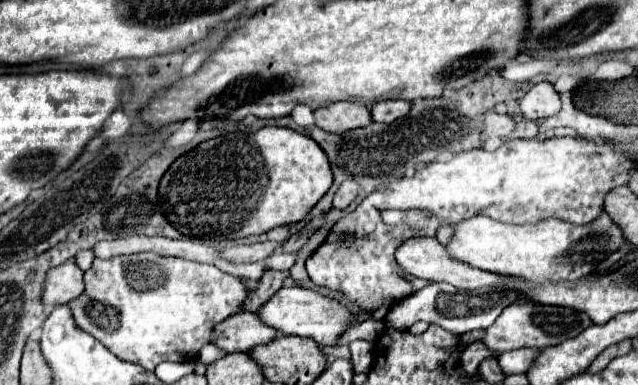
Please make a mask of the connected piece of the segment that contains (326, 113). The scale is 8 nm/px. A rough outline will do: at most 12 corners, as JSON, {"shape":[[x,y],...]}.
{"shape":[[335,102],[317,108],[315,122],[327,132],[371,124],[369,108]]}

